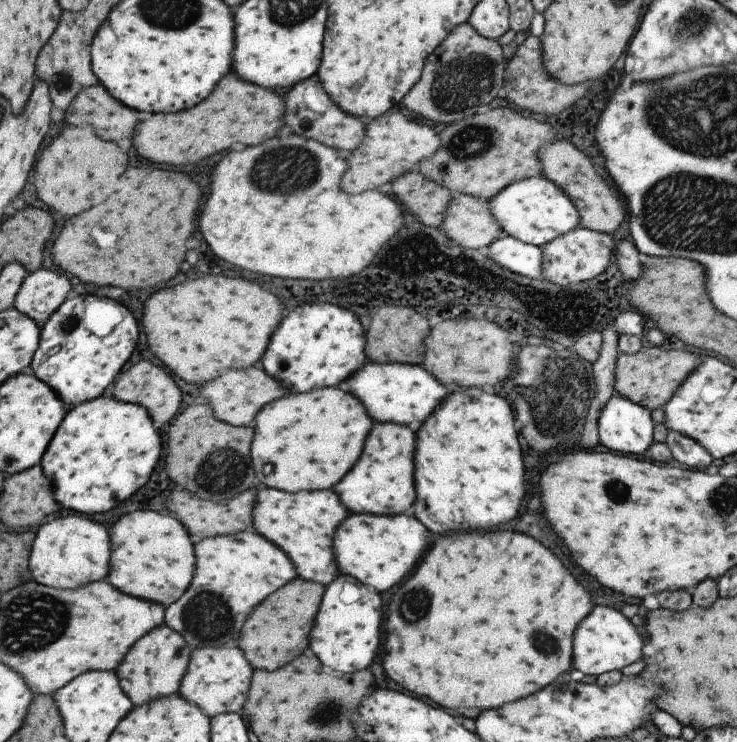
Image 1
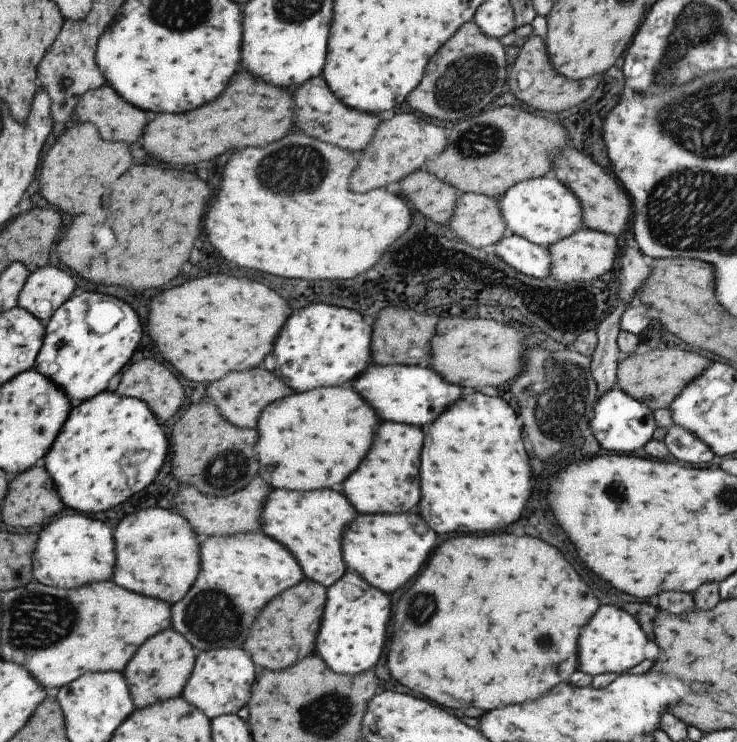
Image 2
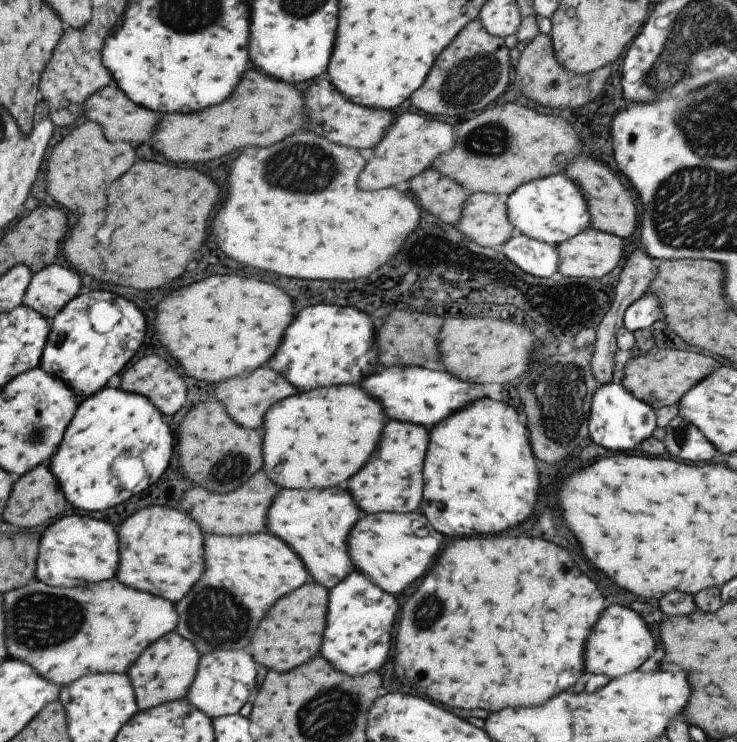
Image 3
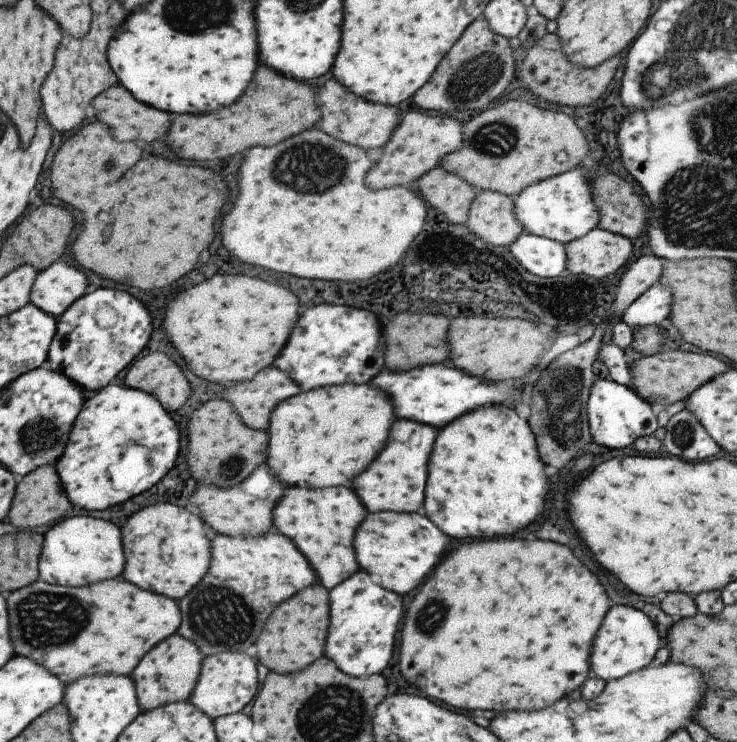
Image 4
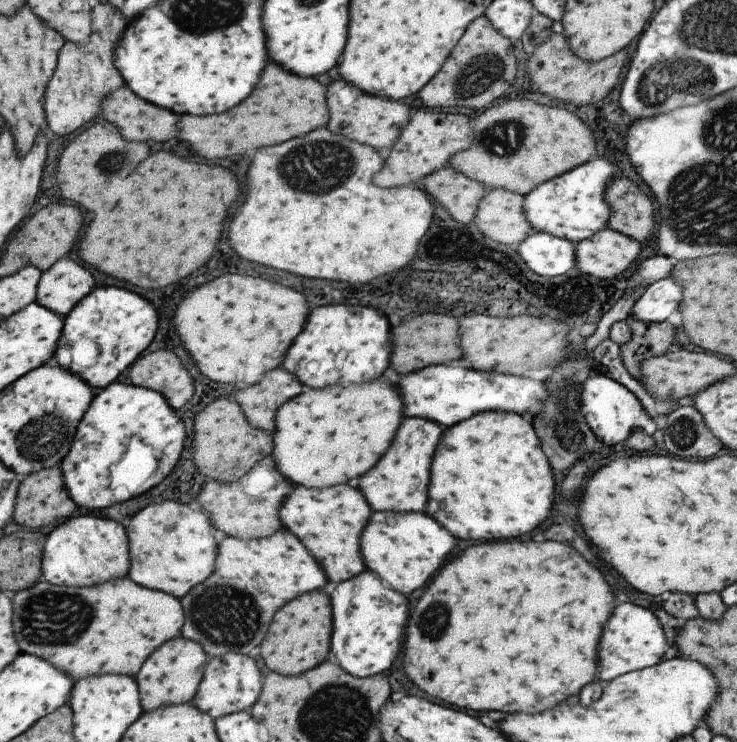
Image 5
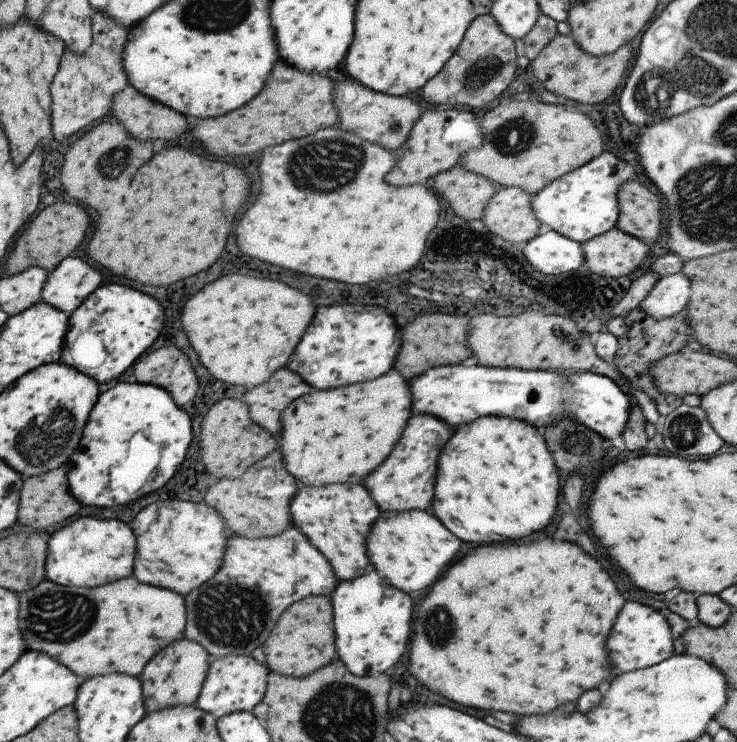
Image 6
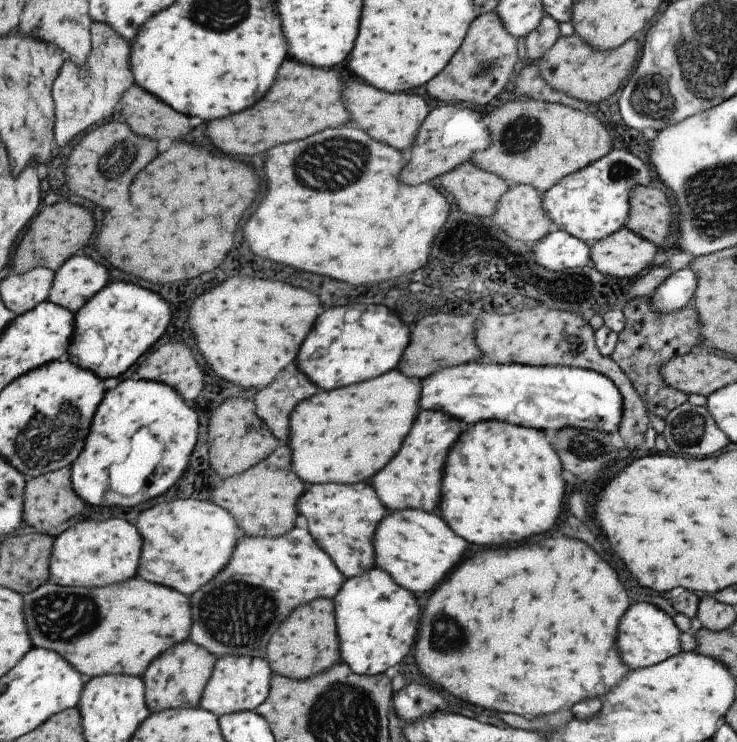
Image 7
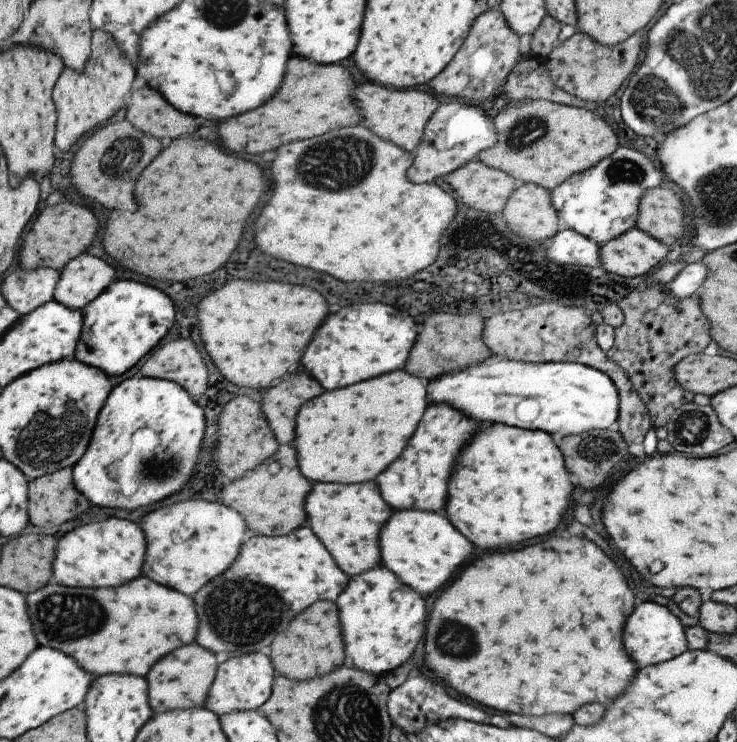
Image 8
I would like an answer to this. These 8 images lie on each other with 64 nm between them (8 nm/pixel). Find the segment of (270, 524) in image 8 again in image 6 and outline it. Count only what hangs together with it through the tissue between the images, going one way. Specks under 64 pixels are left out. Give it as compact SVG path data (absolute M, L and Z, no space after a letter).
M276 448L271 454L253 463L240 477L219 478L218 482L207 488L202 502L219 513L233 535L246 539L270 537L291 525L287 508L298 482L283 470L279 454Z

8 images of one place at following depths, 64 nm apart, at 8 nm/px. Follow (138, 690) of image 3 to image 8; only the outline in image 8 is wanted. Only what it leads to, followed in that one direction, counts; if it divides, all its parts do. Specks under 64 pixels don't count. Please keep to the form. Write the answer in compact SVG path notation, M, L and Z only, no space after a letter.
M191 643L165 654L161 660L157 660L157 664L153 664L151 670L146 672L144 676L147 685L148 705L153 714L175 709L203 707L219 661L220 656L211 654L209 650Z

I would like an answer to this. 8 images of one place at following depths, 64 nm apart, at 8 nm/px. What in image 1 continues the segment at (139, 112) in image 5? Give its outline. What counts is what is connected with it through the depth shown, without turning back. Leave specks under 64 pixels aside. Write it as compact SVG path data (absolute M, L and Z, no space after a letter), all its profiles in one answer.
M101 84L81 88L64 114L66 126L89 124L100 140L129 138L133 124L137 122L135 112L125 104L117 102Z

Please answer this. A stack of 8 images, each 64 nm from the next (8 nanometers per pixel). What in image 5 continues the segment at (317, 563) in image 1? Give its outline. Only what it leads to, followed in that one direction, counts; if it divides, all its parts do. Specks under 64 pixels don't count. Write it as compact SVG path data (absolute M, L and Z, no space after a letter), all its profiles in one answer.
M291 484L278 508L278 520L282 530L293 533L300 543L313 555L323 569L325 582L334 586L349 580L363 569L358 540L362 528L368 522L371 510L361 492L341 484L333 488L307 488Z

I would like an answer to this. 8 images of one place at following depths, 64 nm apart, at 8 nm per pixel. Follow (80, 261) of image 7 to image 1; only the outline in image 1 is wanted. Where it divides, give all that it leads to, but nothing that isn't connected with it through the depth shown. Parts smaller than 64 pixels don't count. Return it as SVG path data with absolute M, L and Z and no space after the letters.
M38 269L27 273L21 282L13 307L43 327L51 314L70 295L67 290L69 282L65 278L50 270Z

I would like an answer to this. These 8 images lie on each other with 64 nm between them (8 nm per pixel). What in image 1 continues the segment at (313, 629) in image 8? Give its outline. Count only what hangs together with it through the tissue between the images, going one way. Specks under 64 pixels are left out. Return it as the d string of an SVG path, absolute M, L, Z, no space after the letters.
M295 578L279 590L271 592L271 596L267 596L265 600L261 600L245 618L237 640L237 646L245 654L245 660L249 660L253 668L275 670L299 656L309 644L307 636L313 628L313 616L317 612L317 604L321 602L323 592L324 587L321 584Z

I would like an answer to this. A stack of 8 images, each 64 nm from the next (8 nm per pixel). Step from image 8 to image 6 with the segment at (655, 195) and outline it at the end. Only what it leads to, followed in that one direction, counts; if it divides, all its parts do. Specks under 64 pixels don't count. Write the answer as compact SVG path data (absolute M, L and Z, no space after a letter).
M629 179L616 190L618 215L614 227L621 232L651 244L659 236L659 200L643 183Z

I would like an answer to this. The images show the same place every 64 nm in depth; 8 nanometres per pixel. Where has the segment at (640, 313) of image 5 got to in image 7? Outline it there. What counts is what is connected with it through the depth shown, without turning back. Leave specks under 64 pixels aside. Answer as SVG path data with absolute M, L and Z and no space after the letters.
M689 267L669 273L655 288L648 301L660 315L675 312L691 302L696 282L697 277Z

